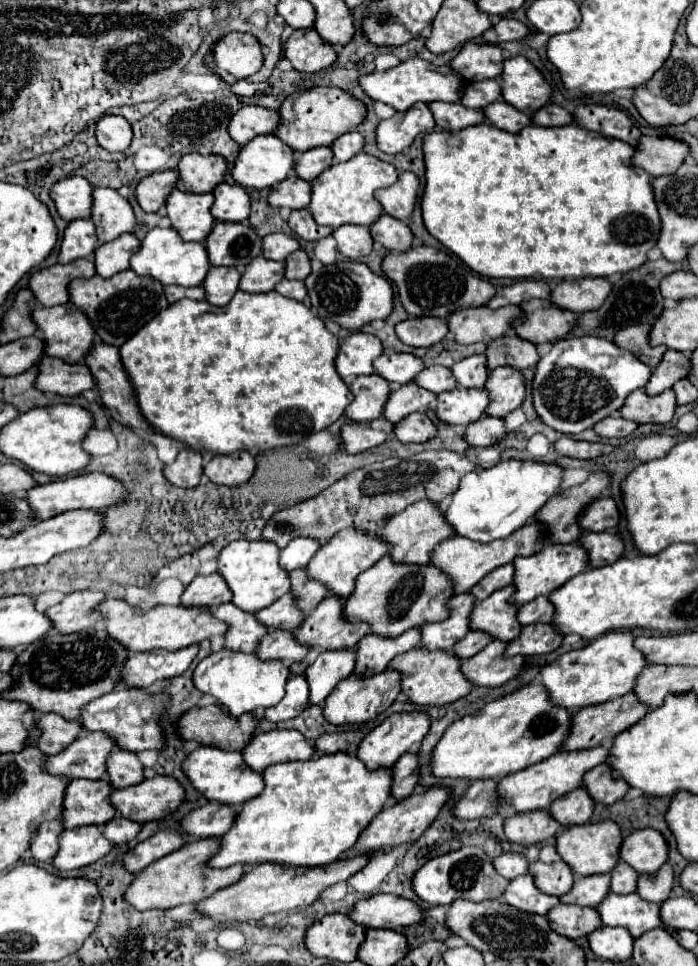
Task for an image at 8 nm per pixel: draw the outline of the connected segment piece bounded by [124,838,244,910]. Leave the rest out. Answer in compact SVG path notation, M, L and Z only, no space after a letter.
M206 838L206 840L196 840L196 842L186 842L182 848L174 850L172 854L162 856L160 860L152 862L144 870L140 870L132 884L124 892L124 900L134 906L136 910L166 910L174 908L180 904L196 904L208 896L212 896L216 890L230 886L240 878L244 872L244 866L230 866L224 870L208 870L204 862L216 854L216 838Z

